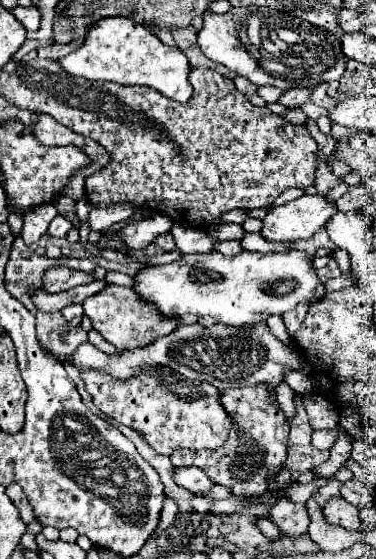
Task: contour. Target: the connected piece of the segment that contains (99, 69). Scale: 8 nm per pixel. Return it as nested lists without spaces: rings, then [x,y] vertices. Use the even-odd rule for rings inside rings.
[[[127,17],[99,19],[91,27],[91,31],[87,31],[85,43],[67,57],[57,59],[57,63],[71,75],[79,75],[91,81],[147,85],[179,103],[185,103],[193,95],[193,87],[189,83],[191,63],[185,53],[181,53],[179,47],[165,45],[143,23],[137,23]]]

